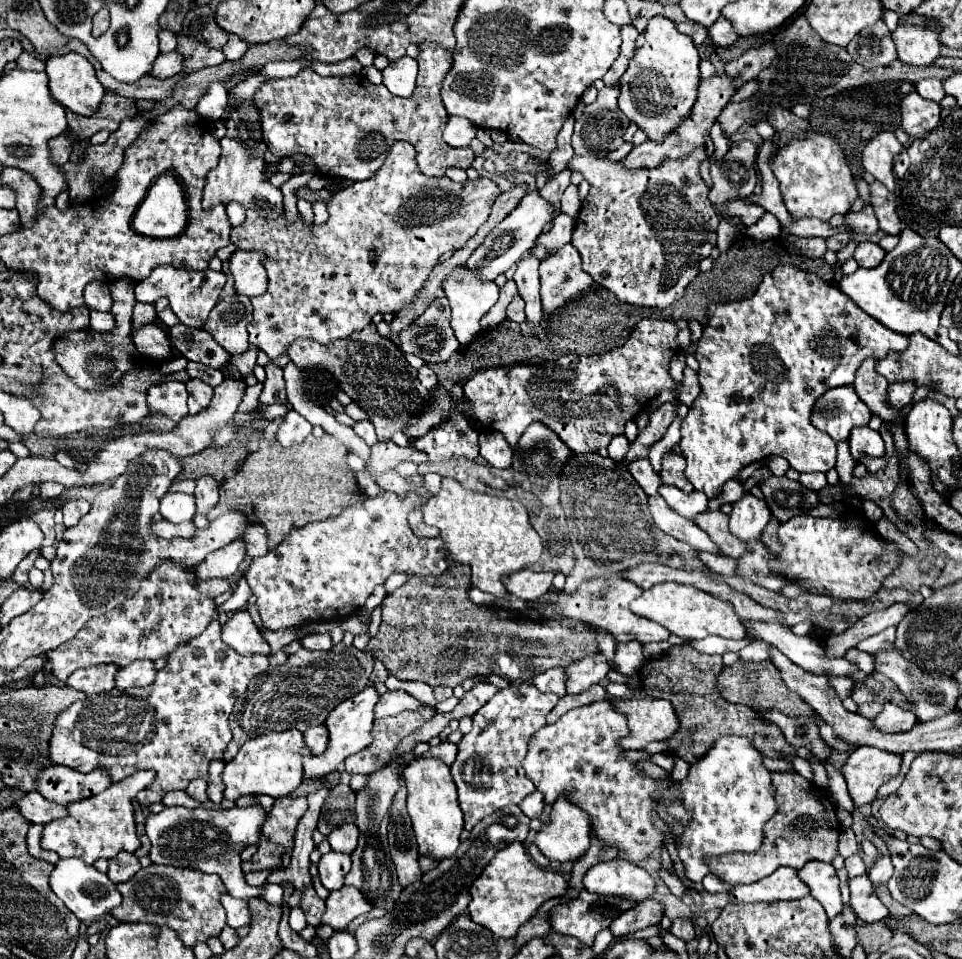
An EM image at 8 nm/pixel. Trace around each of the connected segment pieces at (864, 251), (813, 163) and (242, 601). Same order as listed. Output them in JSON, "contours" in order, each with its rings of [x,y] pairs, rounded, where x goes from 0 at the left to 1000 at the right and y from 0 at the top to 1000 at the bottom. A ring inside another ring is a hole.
{"contours":[[[[904,251],[894,253],[890,258],[890,262],[888,262],[888,270],[892,272],[892,276],[902,278],[902,281],[911,278],[913,274],[917,274],[919,266],[921,266],[921,262],[913,253],[904,253]]],[[[840,137],[832,145],[821,145],[807,155],[800,174],[811,191],[815,214],[825,228],[848,226],[852,230],[863,230],[869,222],[881,222],[884,214],[892,208],[892,197],[877,157],[863,139]]],[[[252,602],[252,604],[247,606],[247,610],[245,610],[243,620],[241,620],[235,629],[231,629],[231,637],[245,637],[245,635],[252,635],[252,633],[258,631],[260,623],[262,623],[260,610],[258,610],[258,606]]]]}

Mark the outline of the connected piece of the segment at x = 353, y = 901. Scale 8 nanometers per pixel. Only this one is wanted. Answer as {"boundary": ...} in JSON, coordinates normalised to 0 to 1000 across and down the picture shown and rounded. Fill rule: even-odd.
{"boundary":[[[365,923],[345,929],[339,937],[339,950],[335,954],[335,965],[343,965],[347,971],[356,971],[364,960],[383,952],[387,944],[376,935],[376,931]]]}

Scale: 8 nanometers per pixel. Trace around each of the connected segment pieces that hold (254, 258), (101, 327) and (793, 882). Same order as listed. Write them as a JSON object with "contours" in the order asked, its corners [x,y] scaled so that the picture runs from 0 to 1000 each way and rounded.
{"contours":[[[[245,262],[239,272],[239,285],[247,308],[266,310],[277,303],[279,291],[274,283],[274,266],[264,262]]],[[[94,323],[94,341],[102,346],[114,345],[120,341],[120,333],[114,325]]],[[[809,904],[802,912],[780,921],[769,923],[759,929],[761,942],[786,942],[786,940],[811,940],[811,937],[832,937],[842,933],[842,927],[834,923],[827,906]]]]}

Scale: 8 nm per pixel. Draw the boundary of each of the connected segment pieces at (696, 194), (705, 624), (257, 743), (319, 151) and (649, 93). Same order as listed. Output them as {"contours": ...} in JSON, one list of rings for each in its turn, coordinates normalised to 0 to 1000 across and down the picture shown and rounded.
{"contours":[[[[730,151],[721,155],[717,164],[705,168],[688,168],[680,176],[647,176],[647,168],[626,168],[617,164],[597,164],[593,178],[605,180],[613,191],[613,201],[605,212],[603,224],[595,245],[595,255],[605,268],[605,281],[626,299],[636,303],[644,314],[692,322],[701,318],[713,306],[713,299],[728,283],[728,272],[734,270],[744,258],[744,239],[748,224],[736,210],[736,195],[728,185],[728,172],[736,166],[736,157]]],[[[686,608],[678,614],[669,616],[655,635],[673,645],[679,647],[688,654],[692,654],[696,660],[707,662],[711,666],[732,666],[736,662],[748,662],[755,666],[773,666],[775,654],[763,639],[763,633],[757,627],[751,627],[734,616],[728,616],[719,610],[707,610],[707,608]]],[[[299,760],[293,764],[279,764],[266,771],[260,771],[252,777],[247,787],[235,796],[231,814],[235,819],[233,831],[245,835],[249,829],[281,829],[285,833],[297,831],[310,823],[314,816],[314,789],[322,787],[318,781],[316,769],[310,760]]],[[[437,45],[435,68],[435,89],[422,103],[407,99],[399,89],[385,87],[378,78],[372,78],[372,84],[370,80],[335,80],[324,70],[316,70],[308,80],[274,84],[264,99],[274,149],[291,164],[318,160],[335,180],[366,189],[378,189],[393,178],[412,147],[430,151],[441,182],[459,185],[466,174],[486,176],[493,166],[491,155],[474,155],[459,145],[466,118],[457,105],[457,93],[470,59],[453,45]]],[[[690,16],[678,18],[669,32],[672,45],[661,51],[651,76],[644,82],[644,116],[672,137],[674,145],[688,147],[692,139],[717,118],[728,89],[728,57],[719,39],[709,36],[703,24]]]]}

